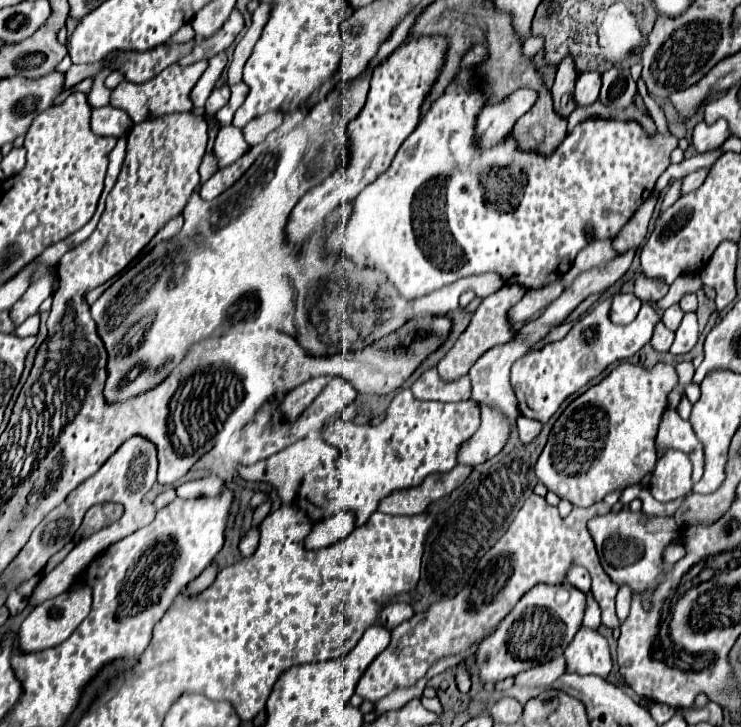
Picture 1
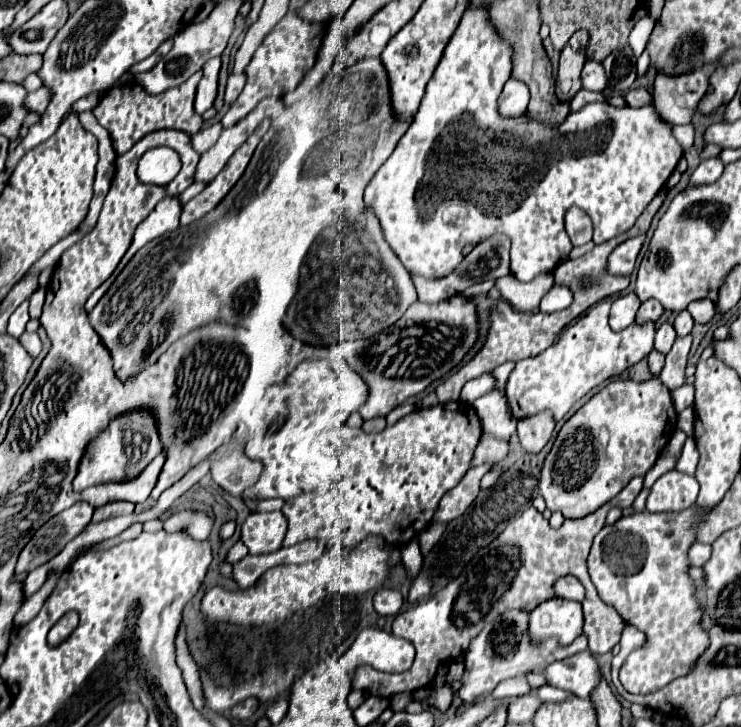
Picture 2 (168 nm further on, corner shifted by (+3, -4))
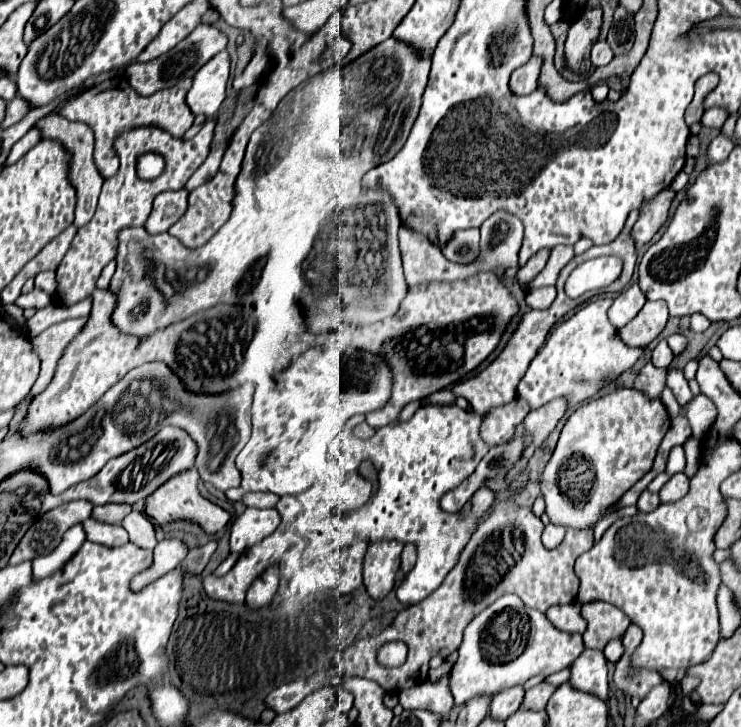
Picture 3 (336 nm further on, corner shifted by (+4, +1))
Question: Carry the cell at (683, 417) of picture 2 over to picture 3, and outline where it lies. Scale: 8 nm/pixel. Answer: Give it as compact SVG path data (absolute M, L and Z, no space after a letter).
M691 435L687 439L687 443L683 445L685 449L685 455L687 455L687 467L685 467L685 473L687 475L693 475L697 471L697 465L699 465L699 441Z

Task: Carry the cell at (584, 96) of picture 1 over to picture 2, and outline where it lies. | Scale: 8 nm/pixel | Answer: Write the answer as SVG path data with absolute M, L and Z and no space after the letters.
M588 60L582 70L582 88L602 92L606 88L606 82L608 80L606 80L606 72L604 72L602 64L596 60Z

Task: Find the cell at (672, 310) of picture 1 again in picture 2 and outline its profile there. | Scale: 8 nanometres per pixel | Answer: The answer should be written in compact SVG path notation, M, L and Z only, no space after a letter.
M670 322L662 324L660 330L656 332L656 350L662 352L662 354L668 354L672 344L676 340L676 332L674 332L674 326Z

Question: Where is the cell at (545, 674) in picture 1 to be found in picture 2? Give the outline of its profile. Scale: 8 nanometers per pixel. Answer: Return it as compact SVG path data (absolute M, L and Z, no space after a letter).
M588 650L550 664L544 676L548 678L548 684L568 690L578 698L588 698L602 680L600 664L596 656L590 654Z

